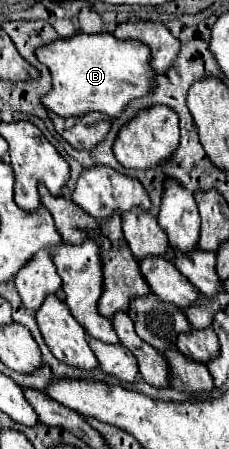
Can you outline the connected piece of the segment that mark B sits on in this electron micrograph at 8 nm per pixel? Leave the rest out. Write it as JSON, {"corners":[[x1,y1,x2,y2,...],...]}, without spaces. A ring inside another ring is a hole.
{"corners":[[75,34,71,38,59,38,55,42,49,42,47,46,35,50,35,56,41,64,45,64,51,72,51,92,47,92,41,102,47,110,55,112,57,116,69,118,69,116,83,116,87,112,101,112,109,118,117,118,123,108,135,100,151,92,151,76,155,74,149,64,149,50,143,46,143,42,135,40,117,40,113,34]]}

